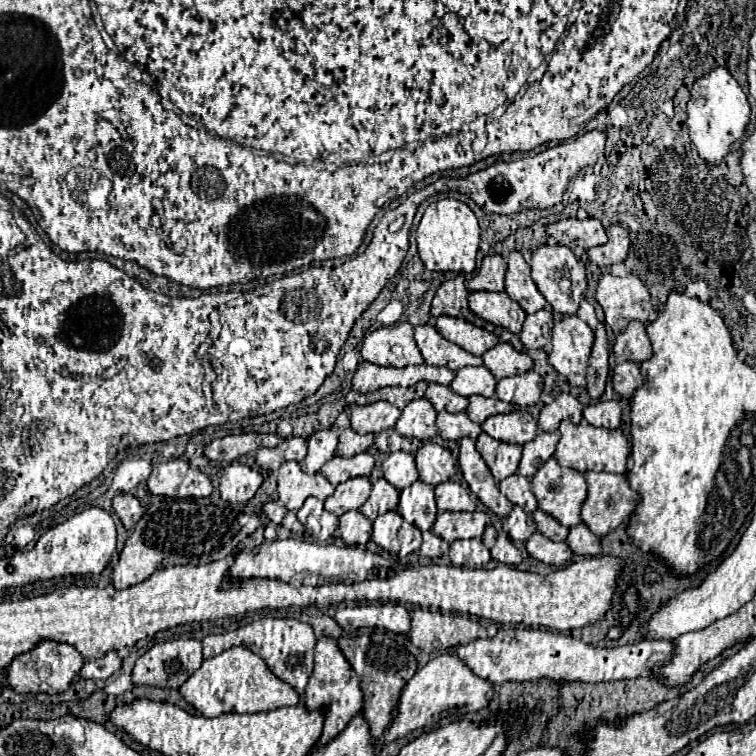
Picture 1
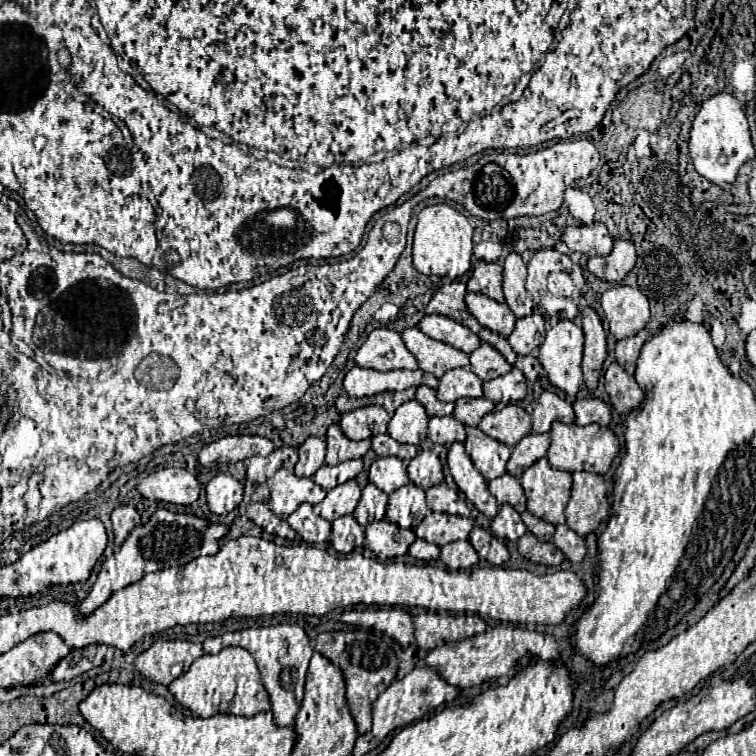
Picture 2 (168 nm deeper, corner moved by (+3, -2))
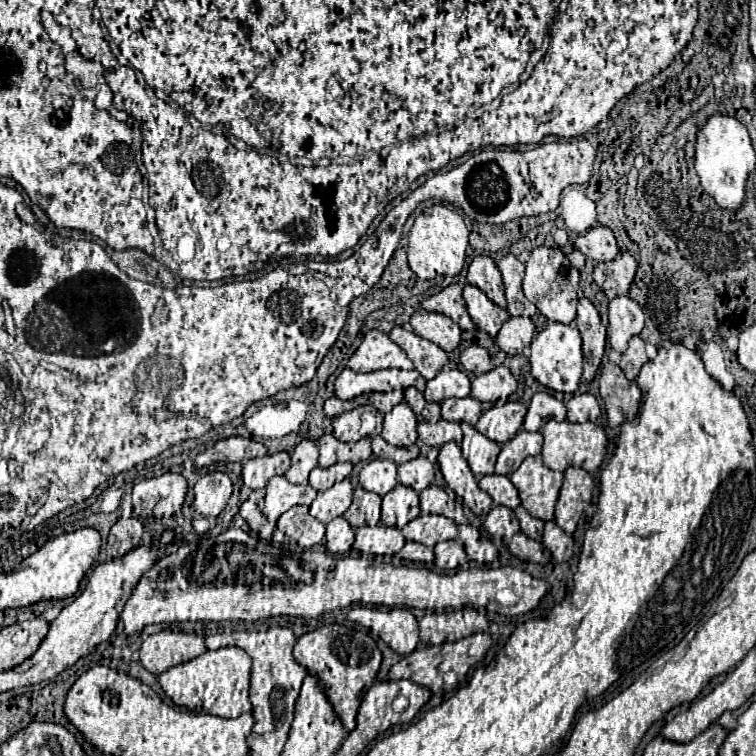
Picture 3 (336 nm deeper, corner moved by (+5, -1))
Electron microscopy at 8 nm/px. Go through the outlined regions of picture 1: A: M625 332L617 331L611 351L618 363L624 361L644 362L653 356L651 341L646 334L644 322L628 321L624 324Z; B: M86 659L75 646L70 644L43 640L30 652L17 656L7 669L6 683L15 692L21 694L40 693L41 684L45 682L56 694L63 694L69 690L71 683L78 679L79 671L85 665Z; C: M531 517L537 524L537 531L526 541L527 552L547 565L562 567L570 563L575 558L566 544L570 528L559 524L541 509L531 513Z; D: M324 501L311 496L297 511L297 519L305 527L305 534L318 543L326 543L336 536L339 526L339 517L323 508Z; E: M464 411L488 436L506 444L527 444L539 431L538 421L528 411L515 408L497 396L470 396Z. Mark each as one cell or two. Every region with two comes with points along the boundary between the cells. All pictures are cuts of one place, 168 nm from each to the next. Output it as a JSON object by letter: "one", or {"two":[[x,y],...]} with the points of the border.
{"A":"one","B":"one","C":{"two":[[537,531],[553,541],[565,542]]},"D":"one","E":{"two":[[515,408],[503,413],[490,415],[480,425]]}}

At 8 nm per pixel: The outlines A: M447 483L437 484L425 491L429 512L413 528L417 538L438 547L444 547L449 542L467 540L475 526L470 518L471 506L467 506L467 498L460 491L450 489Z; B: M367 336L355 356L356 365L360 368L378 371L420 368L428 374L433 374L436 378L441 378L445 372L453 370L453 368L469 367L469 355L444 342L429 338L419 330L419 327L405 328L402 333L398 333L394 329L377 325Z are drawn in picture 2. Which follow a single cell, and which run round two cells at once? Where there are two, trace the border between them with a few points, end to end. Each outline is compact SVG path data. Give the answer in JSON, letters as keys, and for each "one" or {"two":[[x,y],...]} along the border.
{"A":{"two":[[429,511],[433,510],[469,517]]},"B":{"two":[[401,333],[400,336],[405,347],[417,361],[419,367]]}}

